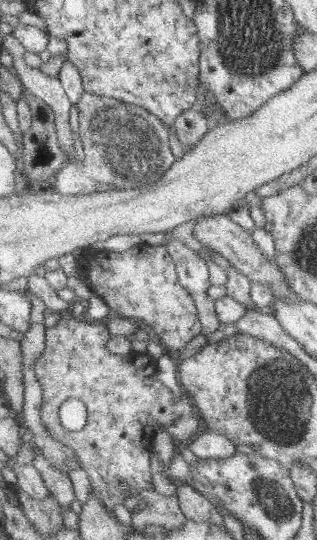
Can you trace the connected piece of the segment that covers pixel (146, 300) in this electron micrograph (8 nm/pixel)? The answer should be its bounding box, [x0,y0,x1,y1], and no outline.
[83,244,202,352]

